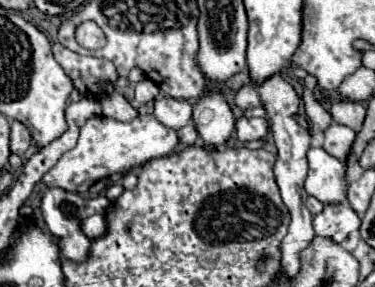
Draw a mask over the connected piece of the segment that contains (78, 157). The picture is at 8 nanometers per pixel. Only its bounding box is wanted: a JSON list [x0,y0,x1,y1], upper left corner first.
[44,114,178,192]

